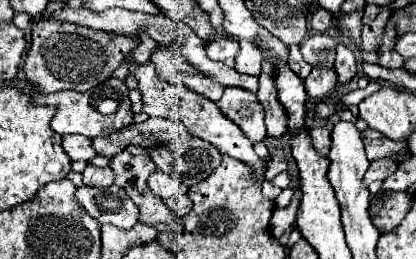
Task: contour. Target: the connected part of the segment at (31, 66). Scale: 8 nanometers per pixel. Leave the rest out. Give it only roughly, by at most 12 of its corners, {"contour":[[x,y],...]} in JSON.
{"contour":[[71,22],[31,26],[41,92],[105,82],[141,40]]}

